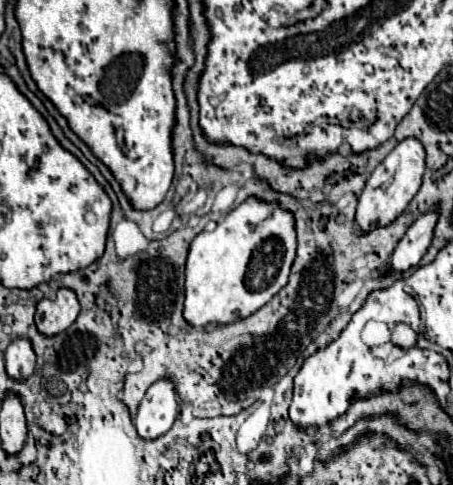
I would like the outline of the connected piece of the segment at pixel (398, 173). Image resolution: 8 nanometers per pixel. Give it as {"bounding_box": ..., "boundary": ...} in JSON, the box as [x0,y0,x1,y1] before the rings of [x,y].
{"bounding_box":[356,138,426,234],"boundary":[[[406,138],[378,164],[378,168],[366,180],[366,186],[364,186],[364,190],[358,198],[356,224],[358,224],[362,234],[368,234],[370,230],[380,228],[380,226],[388,226],[400,214],[404,214],[404,210],[408,208],[408,204],[412,202],[412,198],[416,196],[416,192],[422,184],[424,156],[426,154],[424,154],[424,148],[420,146],[420,142],[416,142],[412,138]]]}

